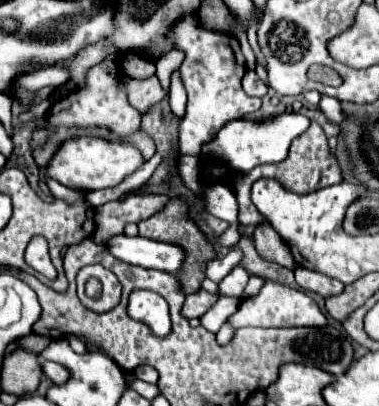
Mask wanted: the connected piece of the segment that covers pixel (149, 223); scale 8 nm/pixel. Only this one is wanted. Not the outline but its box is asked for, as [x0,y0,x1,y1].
[137,198,213,294]

